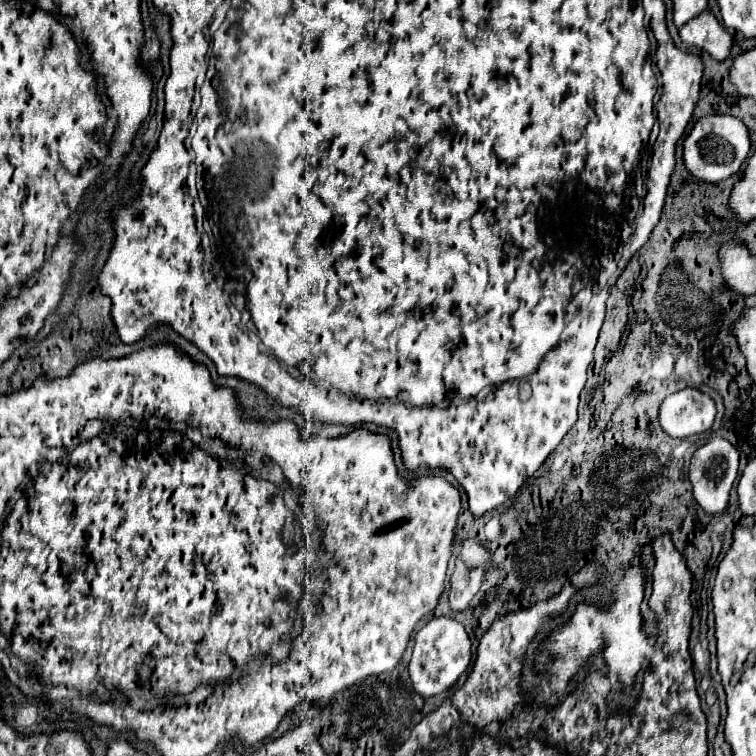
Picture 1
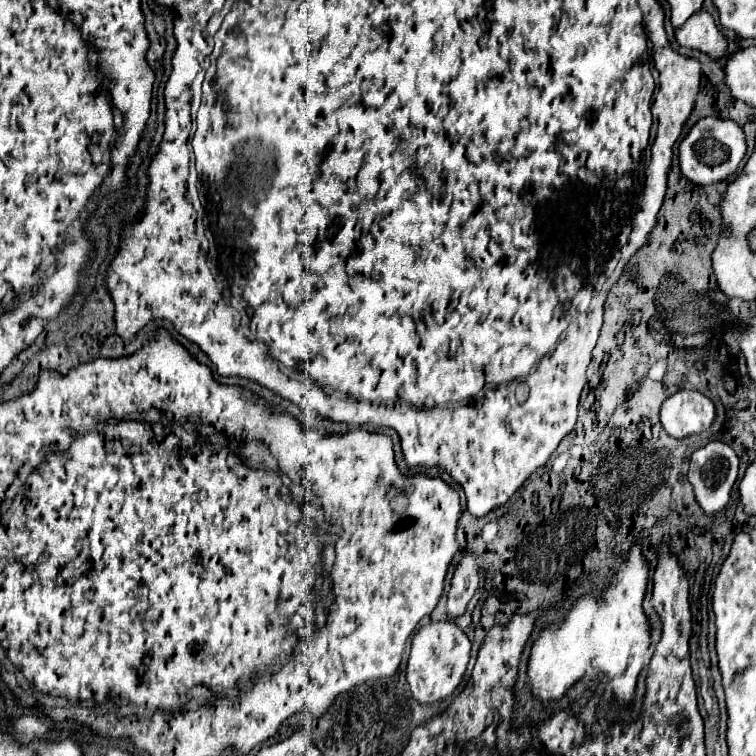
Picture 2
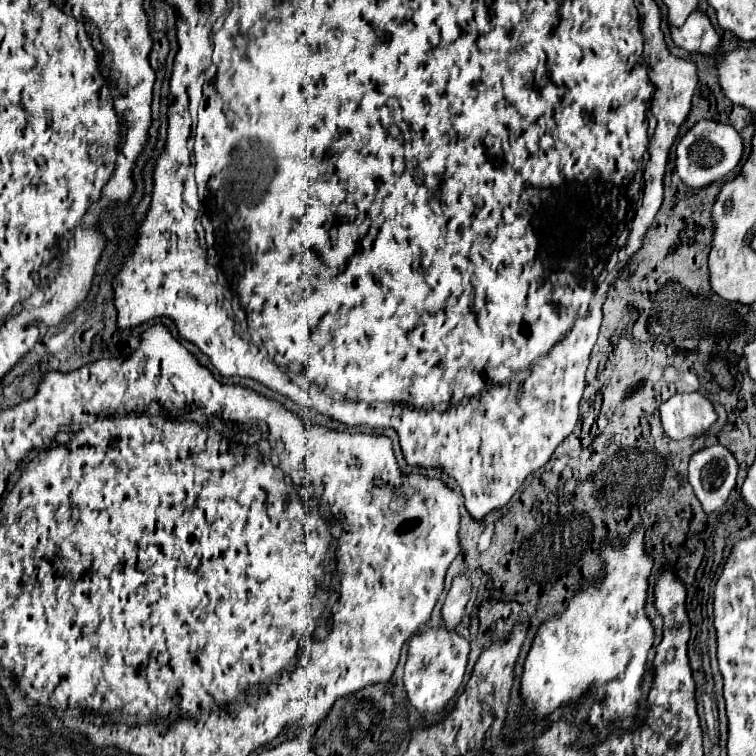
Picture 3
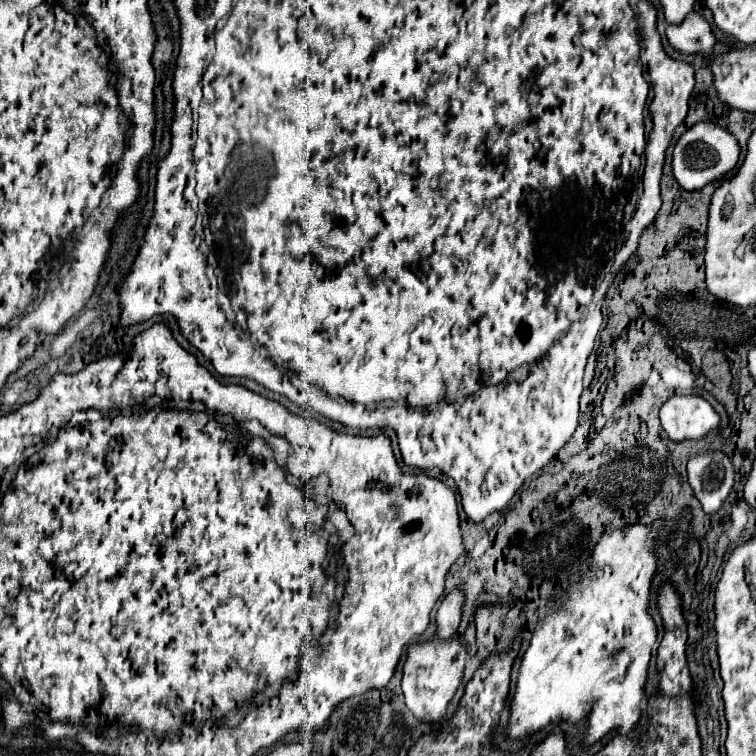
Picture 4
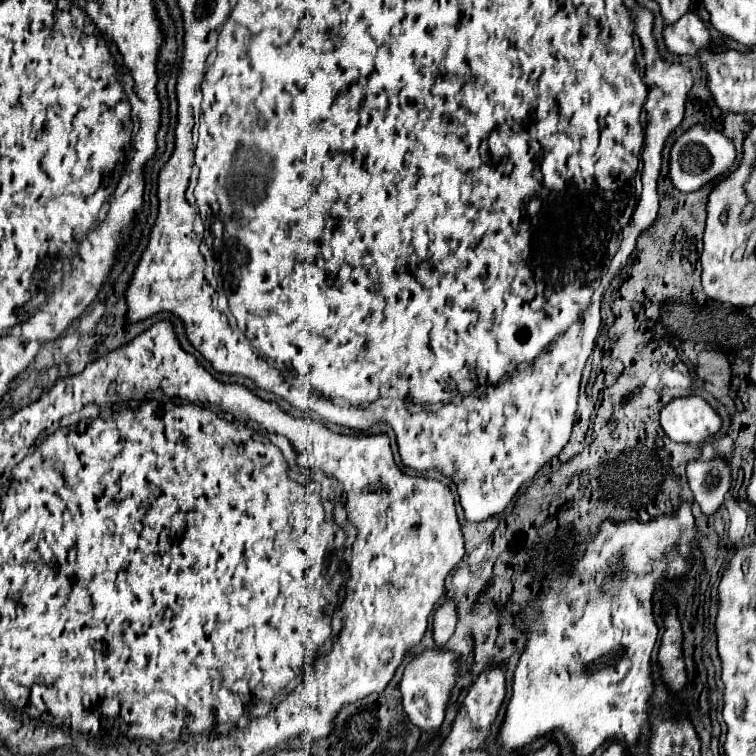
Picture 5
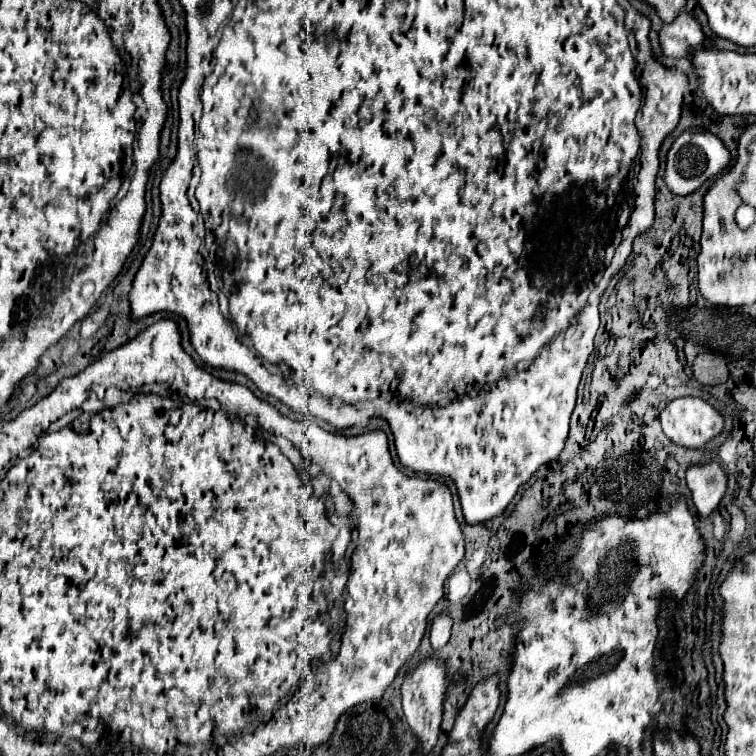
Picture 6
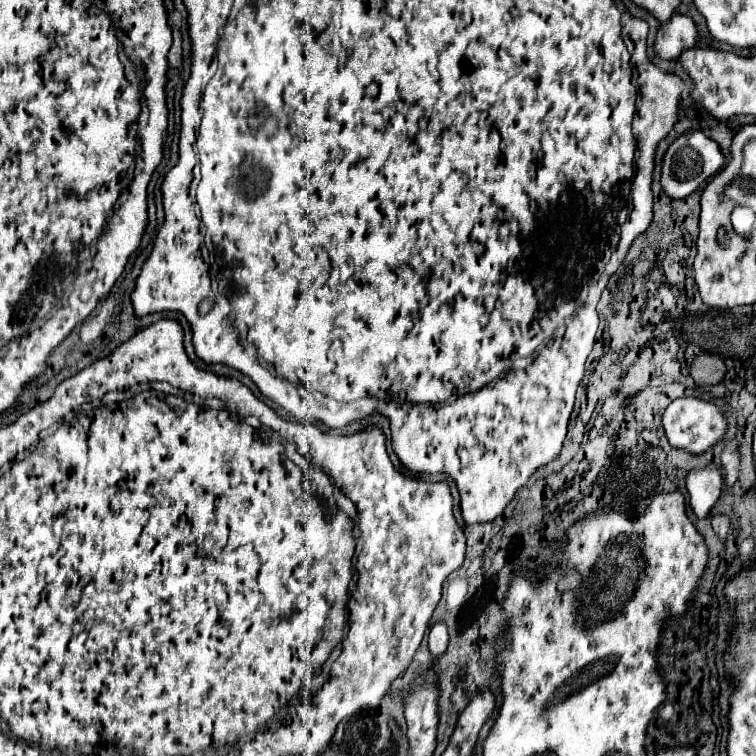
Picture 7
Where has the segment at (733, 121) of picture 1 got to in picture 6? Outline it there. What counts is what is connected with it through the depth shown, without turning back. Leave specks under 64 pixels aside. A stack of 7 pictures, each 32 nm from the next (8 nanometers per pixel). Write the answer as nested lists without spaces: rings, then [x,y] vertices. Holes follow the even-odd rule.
[[[690,128],[682,136],[676,138],[676,142],[672,144],[668,152],[664,182],[674,194],[686,196],[698,190],[710,178],[716,178],[718,174],[726,172],[730,164],[732,164],[732,150],[716,134],[706,132],[704,128]]]

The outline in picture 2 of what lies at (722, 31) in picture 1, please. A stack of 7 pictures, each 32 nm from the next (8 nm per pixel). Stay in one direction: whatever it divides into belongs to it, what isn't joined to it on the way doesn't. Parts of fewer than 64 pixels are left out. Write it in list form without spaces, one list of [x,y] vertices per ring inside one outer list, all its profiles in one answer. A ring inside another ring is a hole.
[[[698,12],[696,16],[692,16],[682,28],[676,30],[676,38],[680,46],[702,50],[714,60],[724,58],[728,50],[728,38],[720,32],[708,12]]]

